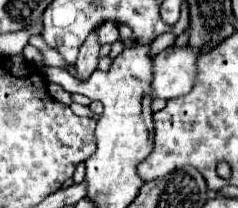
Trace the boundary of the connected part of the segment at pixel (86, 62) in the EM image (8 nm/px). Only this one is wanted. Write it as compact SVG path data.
M93 30L89 34L89 38L85 40L85 44L81 46L79 58L77 58L77 78L79 80L87 80L91 72L97 70L99 64L99 40L97 40L97 30Z

